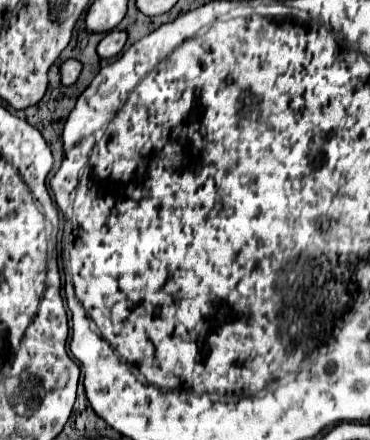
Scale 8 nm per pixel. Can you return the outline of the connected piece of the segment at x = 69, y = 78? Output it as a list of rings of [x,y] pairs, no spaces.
[[[77,59],[65,61],[65,63],[61,65],[61,83],[63,83],[63,85],[73,85],[73,83],[79,79],[81,69],[83,69],[81,61],[77,61]]]

